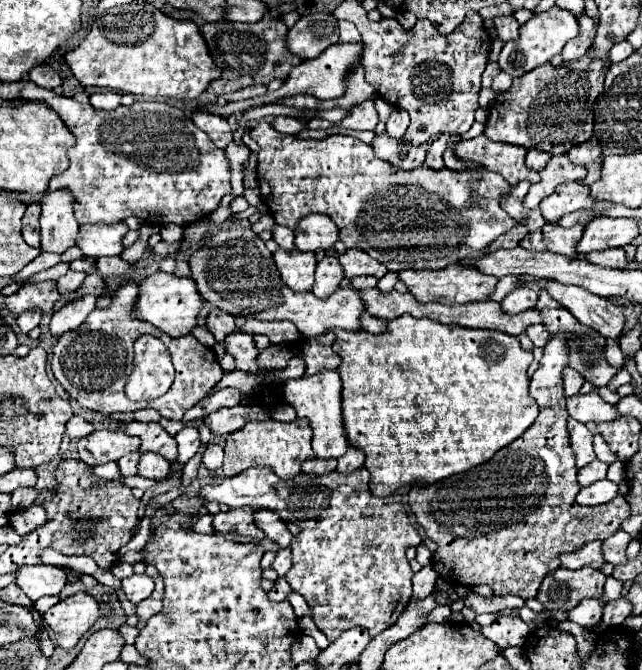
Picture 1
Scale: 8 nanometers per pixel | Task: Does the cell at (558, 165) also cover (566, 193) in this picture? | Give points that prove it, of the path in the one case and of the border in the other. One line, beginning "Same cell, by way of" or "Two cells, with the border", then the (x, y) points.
Two cells, with the border (539, 207), (539, 204), (547, 196), (550, 196), (553, 192), (555, 192), (555, 190), (561, 184), (570, 181), (582, 181)

